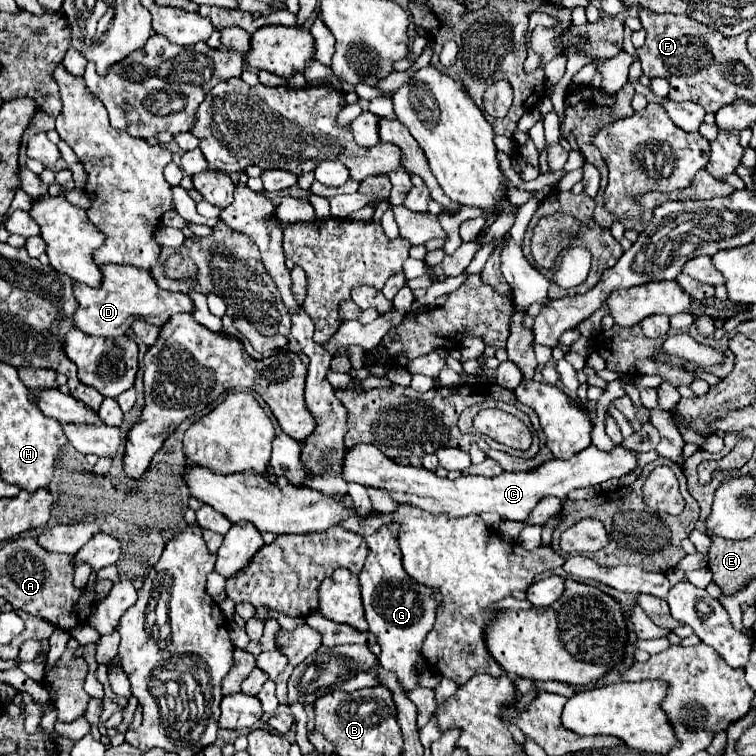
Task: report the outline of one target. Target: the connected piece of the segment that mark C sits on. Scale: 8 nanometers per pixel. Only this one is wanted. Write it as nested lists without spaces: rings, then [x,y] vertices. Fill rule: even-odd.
[[[359,444],[345,454],[343,462],[343,478],[347,482],[357,482],[363,486],[373,486],[389,492],[389,496],[399,504],[411,504],[425,512],[433,514],[447,514],[453,518],[463,518],[467,514],[481,514],[481,512],[497,512],[505,520],[519,520],[527,522],[535,504],[545,496],[565,498],[571,490],[603,484],[611,478],[621,478],[635,470],[637,466],[637,452],[627,450],[623,446],[615,446],[611,450],[599,450],[597,446],[589,446],[569,460],[551,460],[541,464],[537,470],[531,472],[503,472],[497,478],[481,478],[481,476],[459,476],[457,480],[439,478],[435,472],[415,466],[399,466],[389,460],[383,452],[377,452],[371,444]]]

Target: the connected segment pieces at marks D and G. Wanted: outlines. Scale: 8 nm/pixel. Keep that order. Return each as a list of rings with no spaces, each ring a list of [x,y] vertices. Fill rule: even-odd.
[[[105,264],[101,266],[101,276],[103,282],[97,288],[91,288],[81,282],[73,282],[73,294],[79,304],[73,322],[75,328],[85,334],[101,336],[101,338],[117,338],[129,330],[133,320],[145,320],[147,324],[163,326],[173,314],[193,312],[195,308],[187,294],[161,290],[151,278],[149,270],[135,268],[135,266]]]
[[[387,524],[379,532],[365,538],[369,544],[369,556],[359,574],[359,586],[365,618],[369,622],[369,632],[375,634],[377,644],[381,646],[379,664],[385,670],[393,670],[399,676],[403,690],[409,692],[417,686],[417,672],[413,666],[421,654],[421,642],[435,624],[435,614],[441,602],[437,602],[433,596],[437,588],[429,588],[415,582],[403,570],[395,526],[397,524]]]

